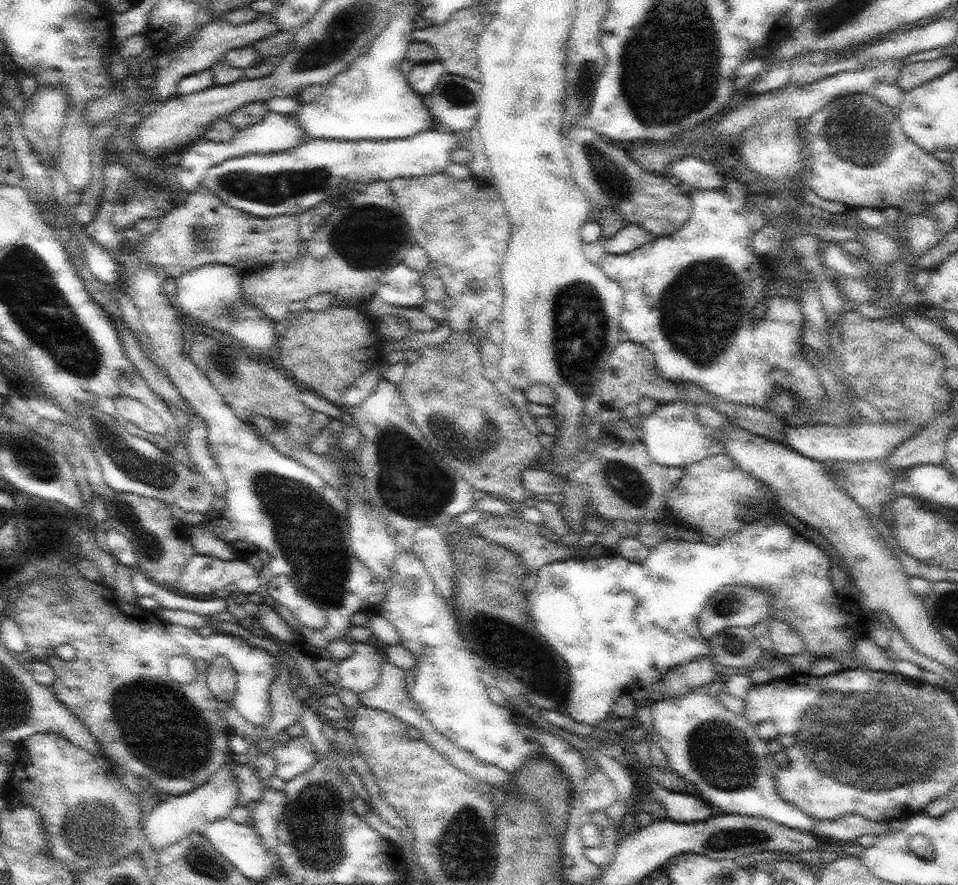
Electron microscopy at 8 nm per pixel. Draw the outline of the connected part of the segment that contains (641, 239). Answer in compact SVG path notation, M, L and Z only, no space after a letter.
M628 224L624 228L620 229L614 236L610 238L602 238L602 244L605 246L608 254L626 254L636 250L643 244L651 243L655 241L651 232L648 232L640 224Z

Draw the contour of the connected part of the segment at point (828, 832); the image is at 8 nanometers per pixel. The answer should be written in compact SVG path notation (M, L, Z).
M847 814L836 820L815 820L813 828L814 834L846 840L846 843L865 834L876 833L878 836L888 830L887 823L868 820L860 814Z

